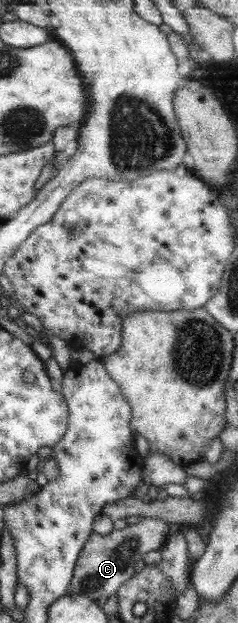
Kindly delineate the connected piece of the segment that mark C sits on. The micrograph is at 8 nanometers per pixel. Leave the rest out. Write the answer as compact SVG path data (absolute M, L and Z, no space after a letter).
M140 517L138 523L123 529L114 529L109 535L101 535L94 531L82 549L70 593L86 595L95 600L114 596L119 588L134 576L134 565L142 554L149 550L158 550L164 544L170 529L171 525L164 520Z

